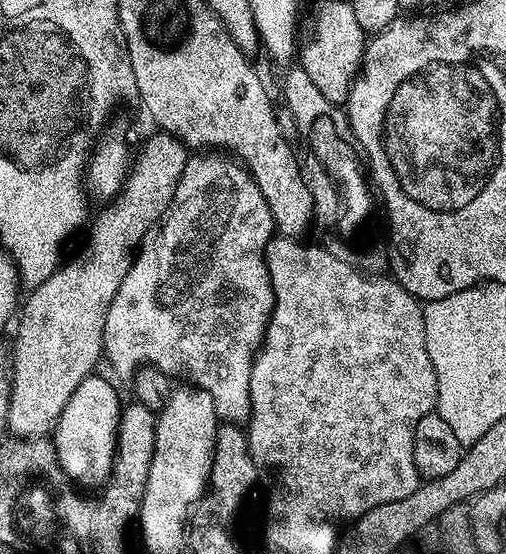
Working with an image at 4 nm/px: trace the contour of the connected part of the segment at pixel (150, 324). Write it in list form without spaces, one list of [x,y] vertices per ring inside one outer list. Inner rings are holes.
[[[195,153],[188,158],[185,169],[179,178],[177,189],[159,220],[153,224],[153,233],[144,237],[138,248],[135,261],[131,264],[125,281],[121,281],[121,289],[117,289],[117,297],[109,305],[109,313],[105,317],[105,333],[103,334],[103,353],[108,363],[121,378],[130,380],[141,367],[156,367],[166,375],[178,377],[188,384],[201,388],[213,399],[215,412],[223,423],[246,424],[251,418],[251,394],[249,379],[253,369],[255,355],[263,343],[263,335],[267,332],[267,322],[271,320],[271,311],[275,307],[275,294],[271,288],[271,274],[267,272],[267,246],[276,234],[275,222],[269,213],[269,205],[265,205],[265,197],[261,197],[261,189],[253,181],[242,163],[227,153]]]

